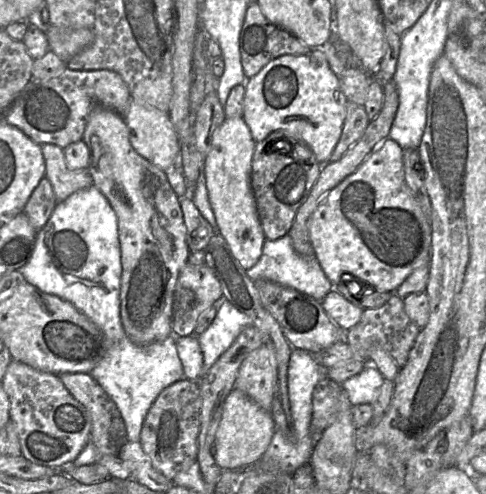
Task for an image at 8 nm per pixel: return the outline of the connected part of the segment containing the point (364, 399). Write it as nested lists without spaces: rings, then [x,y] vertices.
[[[367,364],[359,374],[341,385],[350,403],[355,406],[372,404],[377,399],[384,380],[384,376],[375,366]]]

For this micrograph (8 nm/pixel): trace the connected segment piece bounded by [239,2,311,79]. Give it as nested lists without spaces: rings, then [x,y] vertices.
[[[257,2],[251,3],[246,11],[239,37],[241,64],[247,79],[256,75],[273,59],[283,55],[302,55],[310,51],[310,47],[300,41],[295,35],[271,23],[261,12]]]

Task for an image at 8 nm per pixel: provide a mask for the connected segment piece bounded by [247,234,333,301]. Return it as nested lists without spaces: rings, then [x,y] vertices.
[[[289,234],[277,240],[266,239],[260,259],[247,270],[247,275],[253,281],[264,279],[291,287],[319,301],[333,289],[333,284],[326,277],[315,255],[313,257],[299,255],[293,248]]]

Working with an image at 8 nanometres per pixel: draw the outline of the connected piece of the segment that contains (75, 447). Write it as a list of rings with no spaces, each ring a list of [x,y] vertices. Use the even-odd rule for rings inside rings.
[[[12,359],[1,384],[9,398],[10,421],[16,427],[22,455],[32,463],[49,468],[61,468],[73,463],[91,439],[91,417],[66,389],[59,376]]]

